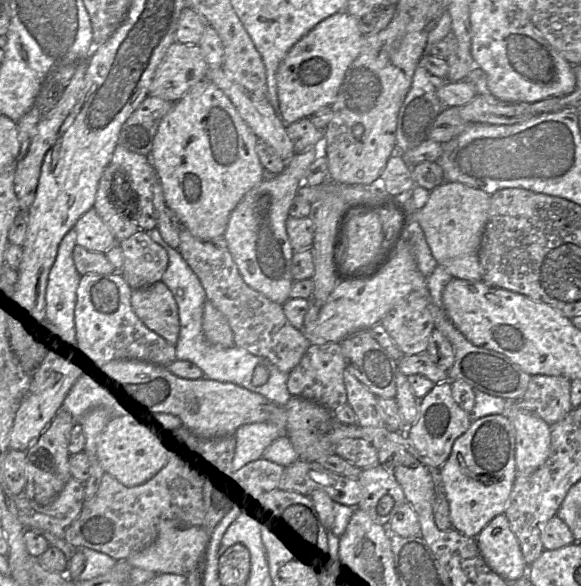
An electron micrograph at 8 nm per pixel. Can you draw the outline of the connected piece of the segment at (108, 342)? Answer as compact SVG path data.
M113 272L110 274L87 273L81 275L74 312L76 330L80 339L80 348L88 359L95 361L136 359L168 366L177 360L176 347L146 327L137 317L131 306L132 290L121 272Z

